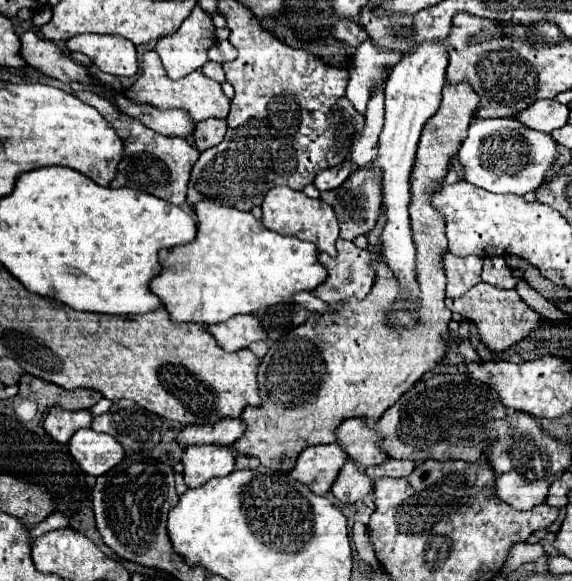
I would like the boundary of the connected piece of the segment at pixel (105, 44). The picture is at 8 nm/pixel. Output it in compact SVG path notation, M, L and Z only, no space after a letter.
M79 34L67 40L67 48L89 56L99 70L113 76L135 76L139 70L135 44L123 36Z

